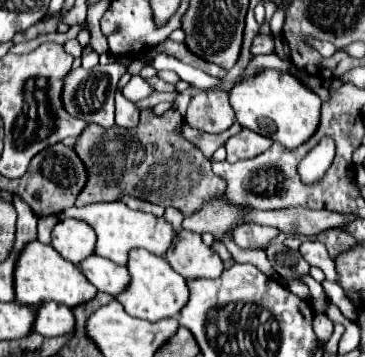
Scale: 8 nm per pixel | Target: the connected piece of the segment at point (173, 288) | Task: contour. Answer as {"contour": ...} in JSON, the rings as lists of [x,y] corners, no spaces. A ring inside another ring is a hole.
{"contour":[[[133,249],[133,251],[129,251],[127,269],[131,275],[129,287],[125,287],[125,291],[121,291],[121,295],[115,295],[115,301],[119,301],[129,315],[147,319],[151,323],[165,319],[165,317],[179,315],[179,311],[183,309],[183,305],[189,299],[187,281],[177,271],[173,271],[173,267],[163,257],[153,255],[145,249]]]}

